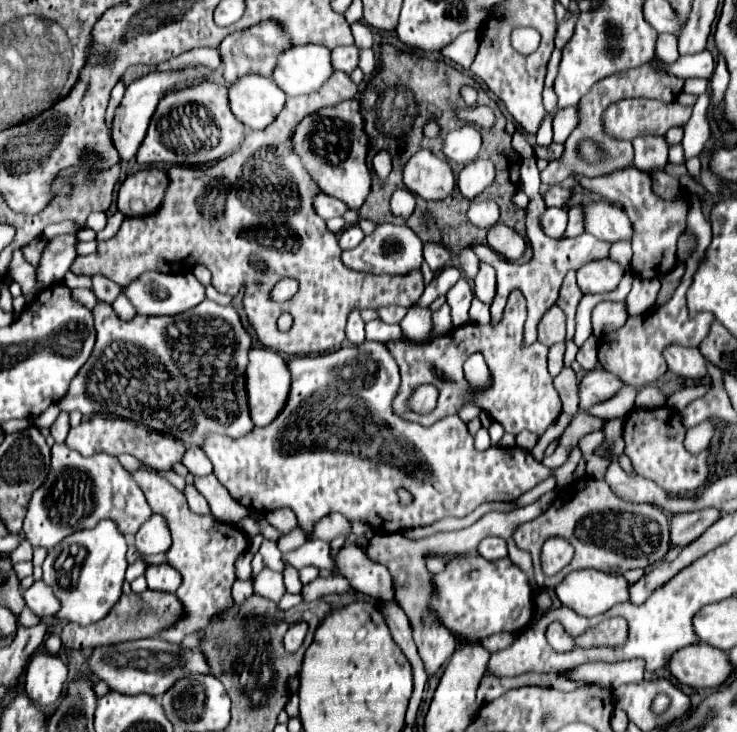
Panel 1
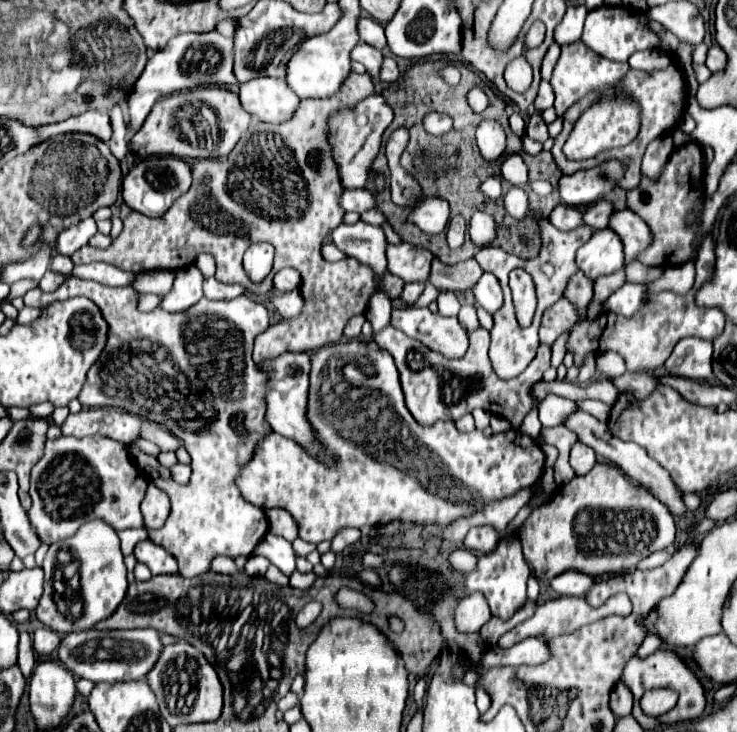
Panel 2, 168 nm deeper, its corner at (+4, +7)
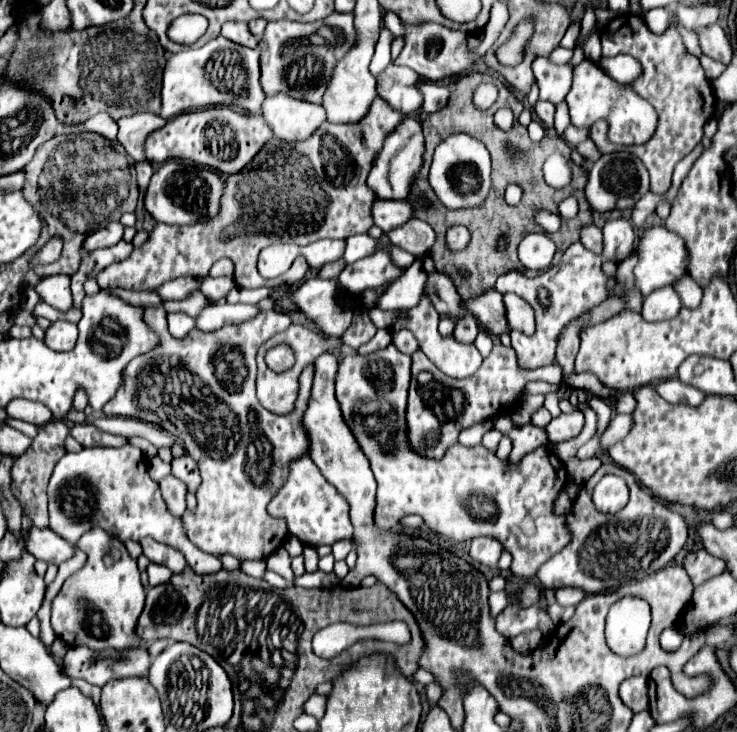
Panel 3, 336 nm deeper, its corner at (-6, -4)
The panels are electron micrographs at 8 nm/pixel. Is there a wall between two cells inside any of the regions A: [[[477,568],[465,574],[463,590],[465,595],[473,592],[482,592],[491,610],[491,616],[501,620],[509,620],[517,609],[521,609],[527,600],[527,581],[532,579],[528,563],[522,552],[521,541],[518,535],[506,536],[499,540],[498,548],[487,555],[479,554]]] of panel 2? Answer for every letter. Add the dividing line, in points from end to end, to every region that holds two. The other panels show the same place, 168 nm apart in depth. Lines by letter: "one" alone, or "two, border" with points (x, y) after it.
A: one

